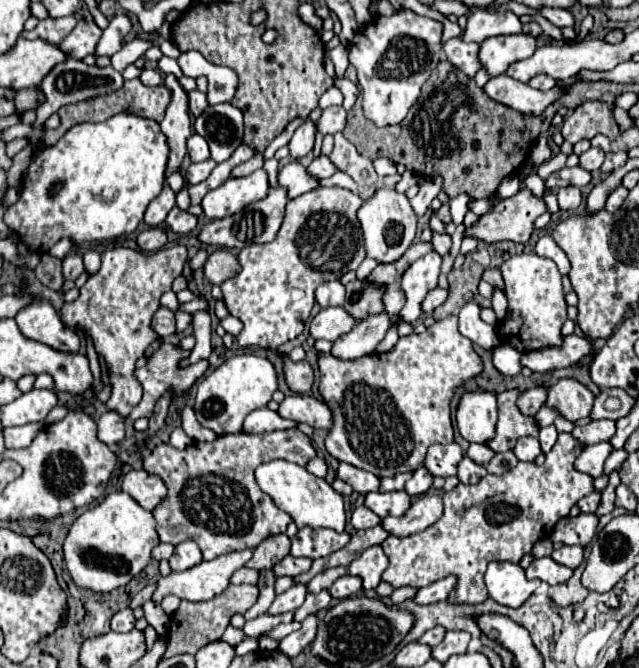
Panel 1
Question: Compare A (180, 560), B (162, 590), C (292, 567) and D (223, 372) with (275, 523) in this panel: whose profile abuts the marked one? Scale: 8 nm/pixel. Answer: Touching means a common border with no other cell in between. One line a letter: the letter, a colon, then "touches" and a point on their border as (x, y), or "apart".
A: touches (196, 543)
B: touches (227, 552)
C: apart
D: touches (229, 433)

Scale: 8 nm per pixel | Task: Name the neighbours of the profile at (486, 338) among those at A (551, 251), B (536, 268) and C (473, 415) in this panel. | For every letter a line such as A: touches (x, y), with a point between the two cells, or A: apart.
A: apart
B: touches (498, 333)
C: apart

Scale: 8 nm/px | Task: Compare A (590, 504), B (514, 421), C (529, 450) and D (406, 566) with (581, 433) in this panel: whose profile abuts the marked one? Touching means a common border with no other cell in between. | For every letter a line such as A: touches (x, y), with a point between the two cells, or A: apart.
A: apart
B: apart
C: apart
D: touches (576, 439)

